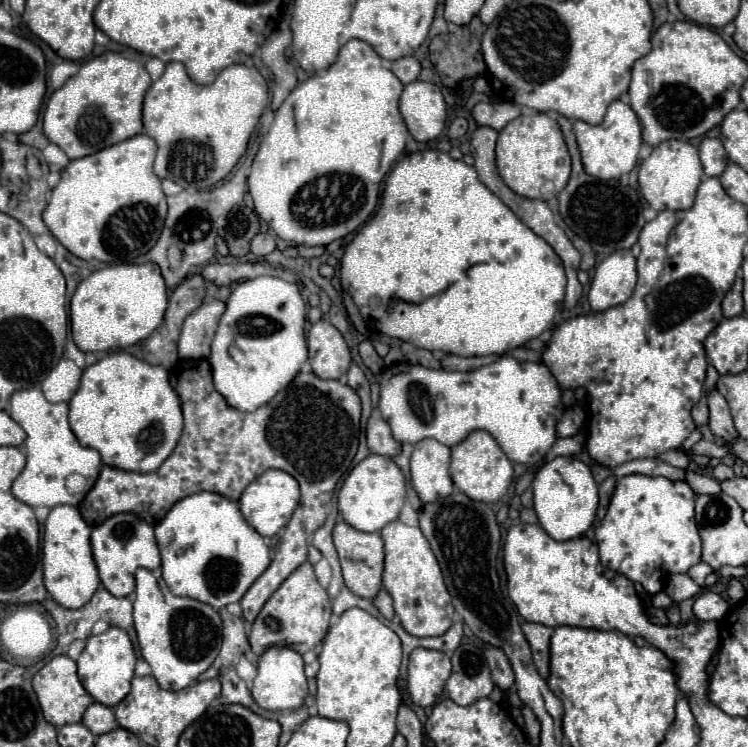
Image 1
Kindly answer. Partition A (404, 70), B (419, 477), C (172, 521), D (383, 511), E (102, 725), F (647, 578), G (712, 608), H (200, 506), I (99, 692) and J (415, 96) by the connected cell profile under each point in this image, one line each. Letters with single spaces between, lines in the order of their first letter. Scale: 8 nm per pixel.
A
B
C H
D
E
F
G
I
J

